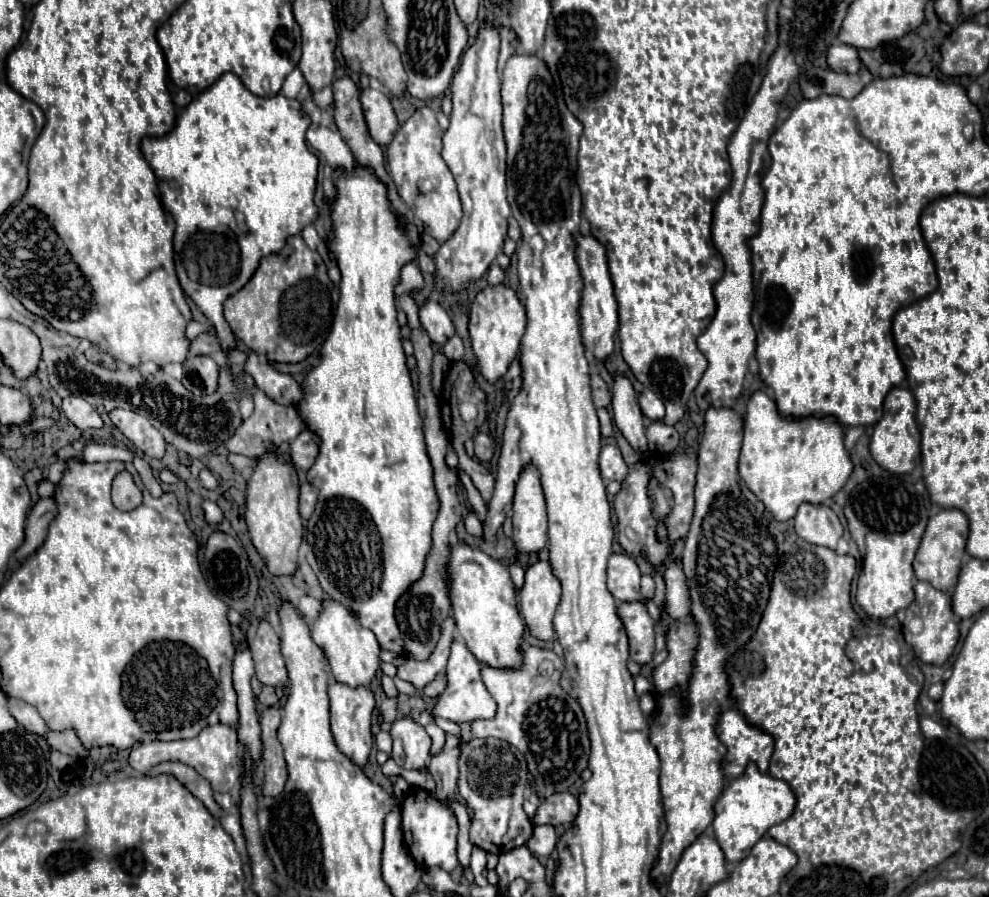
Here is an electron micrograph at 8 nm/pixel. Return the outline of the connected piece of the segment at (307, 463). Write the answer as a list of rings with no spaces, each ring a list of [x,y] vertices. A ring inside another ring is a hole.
[[[305,428],[291,444],[291,450],[289,450],[291,462],[303,470],[309,470],[319,456],[319,446],[321,446],[319,436]]]

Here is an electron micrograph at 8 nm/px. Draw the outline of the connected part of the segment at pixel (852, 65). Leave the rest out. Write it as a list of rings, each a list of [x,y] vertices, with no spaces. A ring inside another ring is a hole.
[[[841,42],[827,50],[827,62],[835,72],[857,72],[861,68],[857,48],[851,48],[849,44]]]

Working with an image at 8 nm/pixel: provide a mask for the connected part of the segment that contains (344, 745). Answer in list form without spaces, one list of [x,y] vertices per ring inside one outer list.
[[[339,682],[329,684],[329,698],[331,698],[331,732],[335,738],[337,748],[359,768],[369,762],[373,736],[371,736],[371,720],[375,698],[369,688],[349,688]]]

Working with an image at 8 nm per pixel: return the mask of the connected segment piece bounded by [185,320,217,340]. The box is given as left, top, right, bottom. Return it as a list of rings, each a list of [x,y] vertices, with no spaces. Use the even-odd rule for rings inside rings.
[[[194,320],[188,323],[185,335],[187,336],[187,338],[189,338],[189,340],[193,340],[195,337],[203,332],[208,332],[211,335],[217,337],[213,326],[204,327],[203,325]]]

